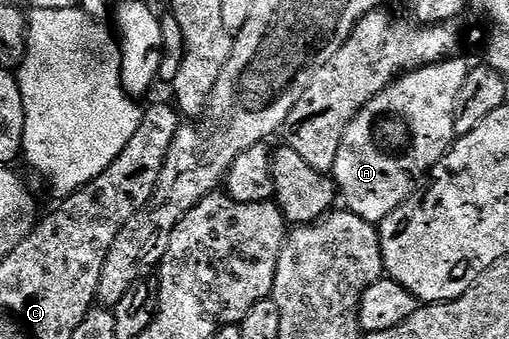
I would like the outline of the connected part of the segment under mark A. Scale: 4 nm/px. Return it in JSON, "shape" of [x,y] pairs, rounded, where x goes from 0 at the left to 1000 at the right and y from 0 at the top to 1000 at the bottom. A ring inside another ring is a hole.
{"shape":[[[892,165],[790,215],[697,339],[674,389],[650,504],[676,617],[745,661],[821,569],[843,504],[894,416],[894,307],[923,204],[923,186]]]}

